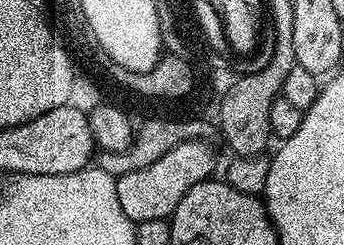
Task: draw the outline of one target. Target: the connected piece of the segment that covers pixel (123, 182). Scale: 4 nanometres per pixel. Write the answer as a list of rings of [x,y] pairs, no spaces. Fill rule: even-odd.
[[[189,139],[186,143],[176,143],[159,161],[147,165],[147,169],[135,169],[135,173],[116,176],[117,192],[119,193],[119,205],[123,205],[123,213],[133,220],[134,224],[143,221],[155,221],[156,219],[168,220],[173,211],[183,201],[187,189],[191,189],[196,183],[204,183],[210,178],[213,171],[213,151],[201,139]]]

